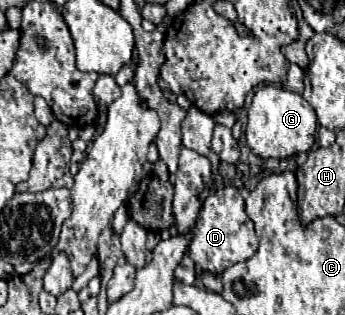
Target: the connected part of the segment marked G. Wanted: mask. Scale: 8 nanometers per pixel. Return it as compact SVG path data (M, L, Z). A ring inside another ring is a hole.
M263 86L255 92L253 102L249 106L249 120L245 128L247 136L247 146L255 156L261 158L289 158L299 152L311 150L315 144L315 130L317 130L317 116L311 104L303 100L301 94L295 94L285 88L277 86Z

